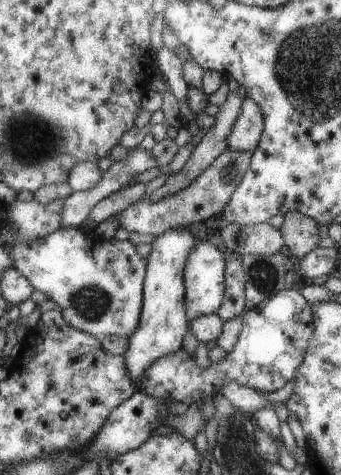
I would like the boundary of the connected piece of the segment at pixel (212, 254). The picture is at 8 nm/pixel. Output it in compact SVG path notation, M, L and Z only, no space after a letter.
M208 240L196 242L196 248L188 256L187 267L184 268L184 280L187 281L188 320L217 313L222 307L227 289L226 255Z

